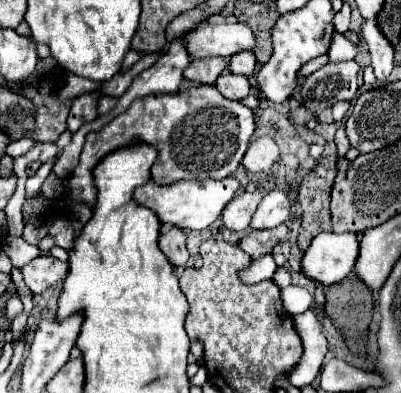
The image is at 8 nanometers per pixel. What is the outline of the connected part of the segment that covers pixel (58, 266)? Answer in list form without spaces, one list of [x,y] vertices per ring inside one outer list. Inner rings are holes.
[[[38,255],[26,267],[22,267],[22,273],[24,273],[26,287],[34,295],[38,295],[38,293],[46,291],[48,287],[56,285],[58,281],[62,281],[66,277],[68,263],[60,261],[52,255]]]

